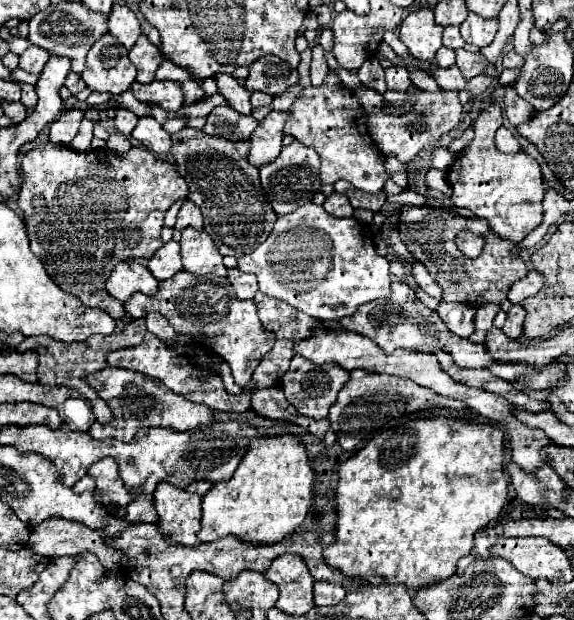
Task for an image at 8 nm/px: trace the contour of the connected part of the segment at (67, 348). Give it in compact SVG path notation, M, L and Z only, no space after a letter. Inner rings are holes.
M135 318L131 320L121 332L113 332L109 336L89 336L89 340L83 340L83 342L59 342L59 340L53 340L49 336L35 336L35 338L25 338L17 350L19 352L25 352L25 350L35 350L39 354L39 380L41 384L61 384L61 386L67 386L67 388L73 388L77 390L89 404L91 404L91 410L97 418L99 424L111 424L113 416L111 416L111 408L107 406L107 402L103 402L103 398L99 398L99 394L95 394L95 390L85 384L85 378L91 374L91 372L97 372L101 368L107 366L107 354L115 348L127 348L127 346L137 346L141 344L145 336L145 320L143 318Z

